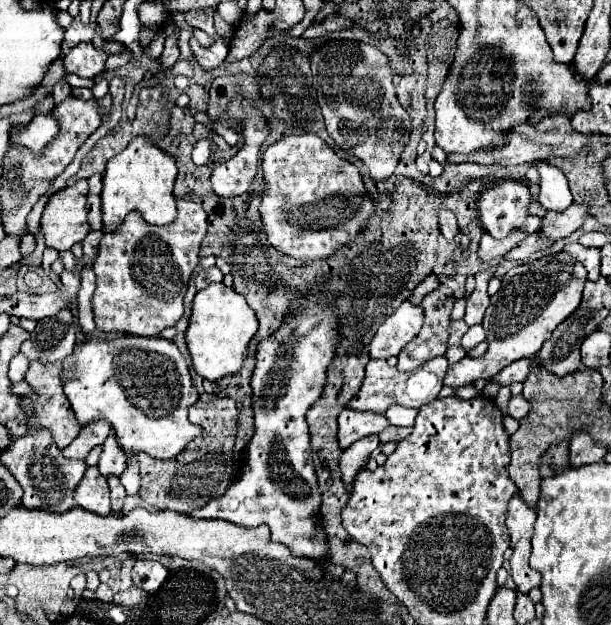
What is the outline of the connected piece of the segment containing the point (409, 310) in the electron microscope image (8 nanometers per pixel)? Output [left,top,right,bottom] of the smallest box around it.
[369,299,423,359]

